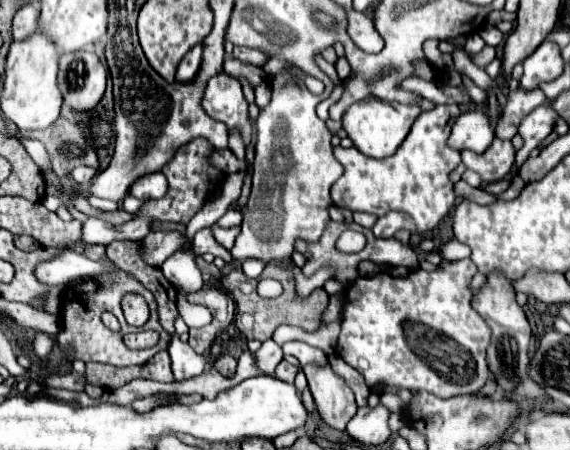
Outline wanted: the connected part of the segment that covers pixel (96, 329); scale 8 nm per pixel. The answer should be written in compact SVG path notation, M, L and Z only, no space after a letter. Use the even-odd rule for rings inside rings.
M118 271L118 275L108 275L112 281L114 281L114 287L112 289L102 289L94 279L88 279L88 281L80 281L78 285L72 285L68 291L66 291L66 301L64 301L64 309L62 309L62 321L64 321L64 327L58 335L58 339L70 339L70 355L74 359L80 359L80 361L102 361L102 363L112 363L114 367L130 367L130 365L144 365L150 357L154 357L158 351L166 349L168 347L168 341L170 341L170 333L166 333L160 323L158 323L158 313L156 313L156 301L152 297L152 293L142 287L140 283L132 281L132 277L128 277L126 273ZM124 291L126 293L138 293L146 299L148 307L150 307L150 319L144 327L132 327L126 323L124 315L122 315L122 297L124 297ZM102 311L110 311L118 317L120 325L122 325L122 331L120 335L118 333L112 333L108 331L102 321L100 321L100 315ZM136 331L158 331L160 333L160 341L156 347L152 349L144 349L144 351L132 351L124 345L124 335L126 333L136 333Z

